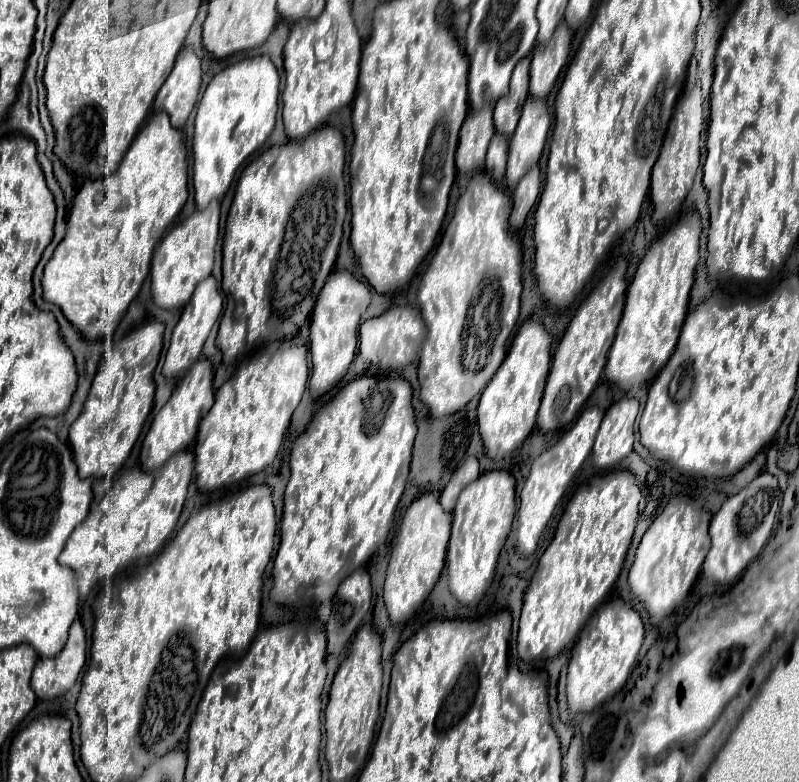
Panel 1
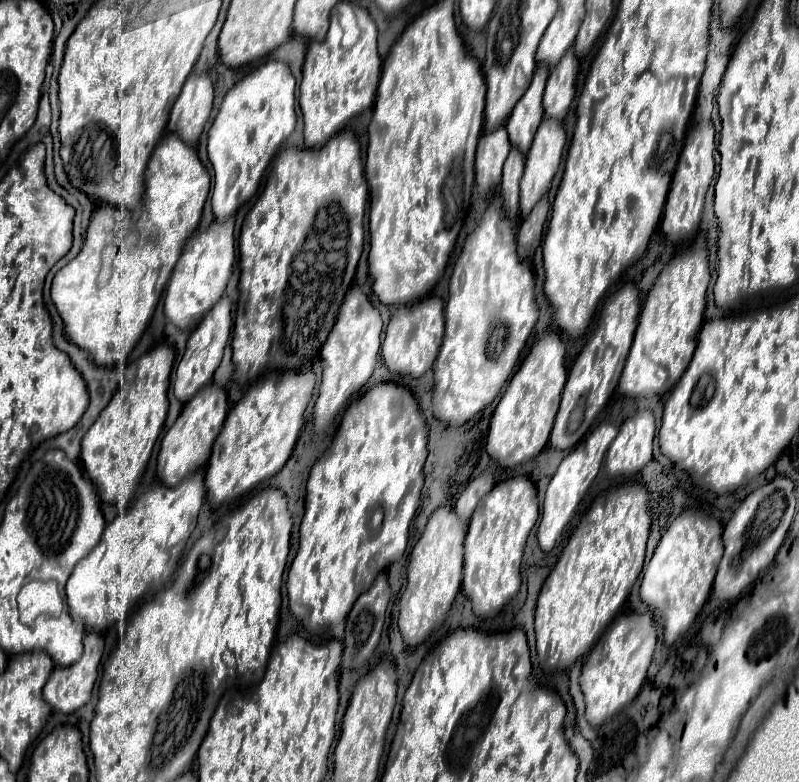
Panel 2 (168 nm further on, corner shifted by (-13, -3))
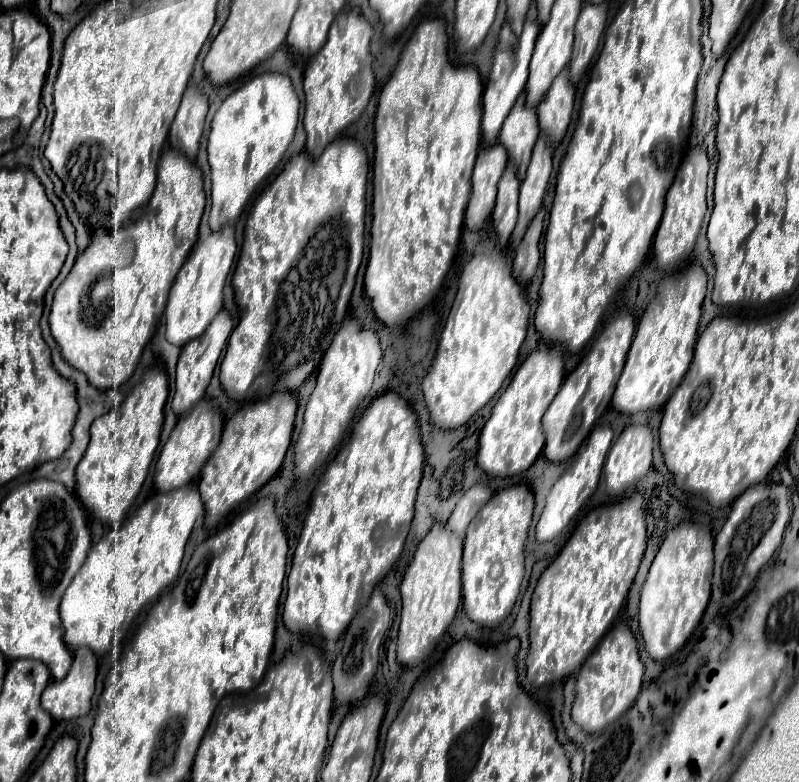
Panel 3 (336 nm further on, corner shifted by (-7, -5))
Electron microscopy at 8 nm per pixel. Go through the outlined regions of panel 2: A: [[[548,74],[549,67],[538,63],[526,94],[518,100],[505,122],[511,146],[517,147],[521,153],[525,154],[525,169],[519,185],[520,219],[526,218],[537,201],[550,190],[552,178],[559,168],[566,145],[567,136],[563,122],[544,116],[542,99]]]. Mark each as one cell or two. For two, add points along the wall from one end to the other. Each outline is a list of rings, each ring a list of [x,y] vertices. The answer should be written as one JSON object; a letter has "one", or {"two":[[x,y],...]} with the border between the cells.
{"A":{"two":[[543,115],[534,131],[526,154]]}}

